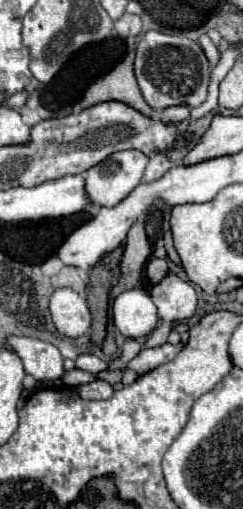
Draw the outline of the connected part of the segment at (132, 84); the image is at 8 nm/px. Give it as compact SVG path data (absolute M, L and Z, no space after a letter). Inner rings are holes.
M134 59L122 61L110 73L106 73L98 81L94 81L86 89L86 93L80 101L80 107L88 109L88 107L104 103L104 101L128 103L128 107L140 111L142 115L154 117L152 107L148 107L148 103L144 101L140 89L138 89L138 83L136 83L136 77L134 77Z

